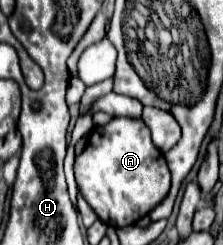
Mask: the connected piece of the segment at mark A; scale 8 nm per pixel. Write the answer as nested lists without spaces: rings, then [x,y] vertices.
[[[114,118],[90,132],[88,144],[74,160],[76,186],[98,218],[112,228],[136,224],[164,200],[171,186],[171,174],[162,152],[152,144],[142,120]]]

